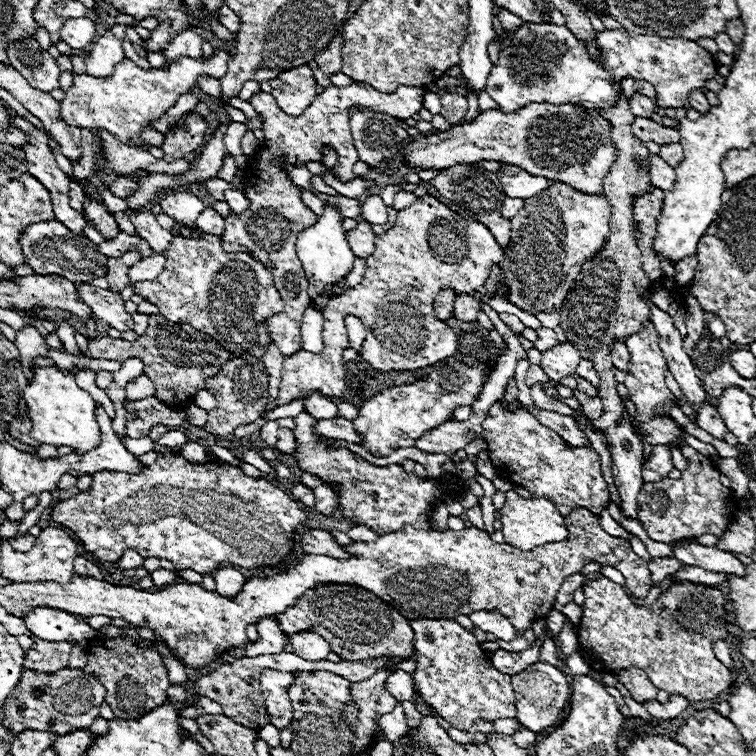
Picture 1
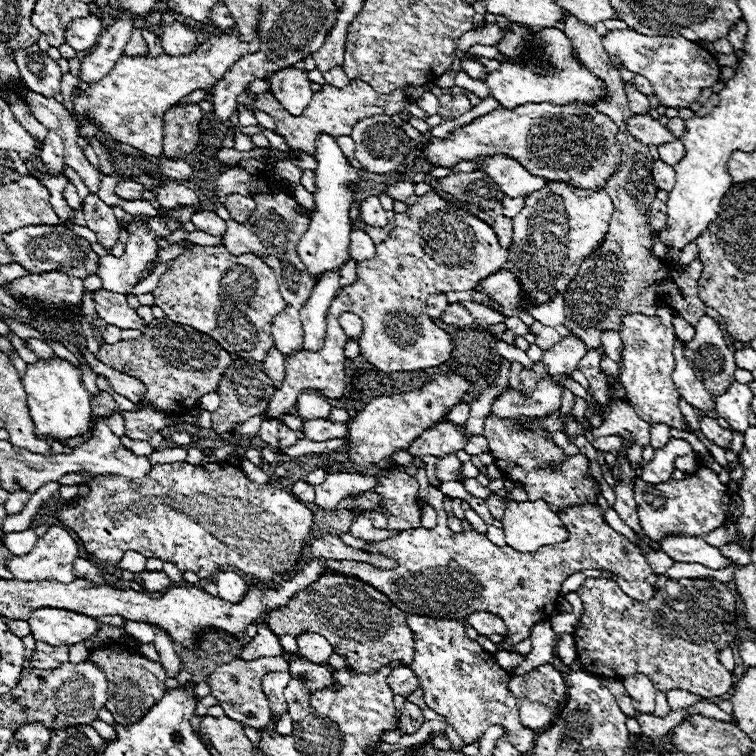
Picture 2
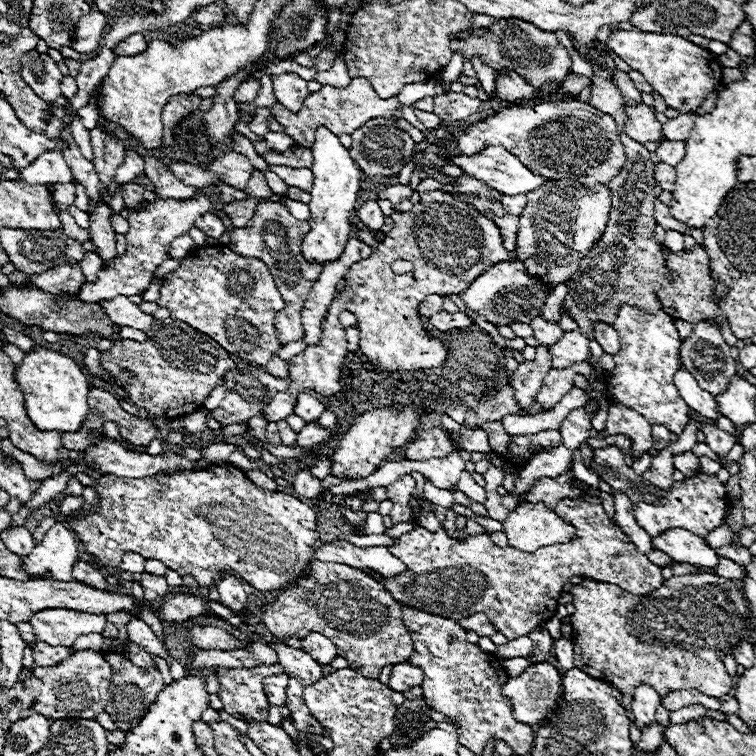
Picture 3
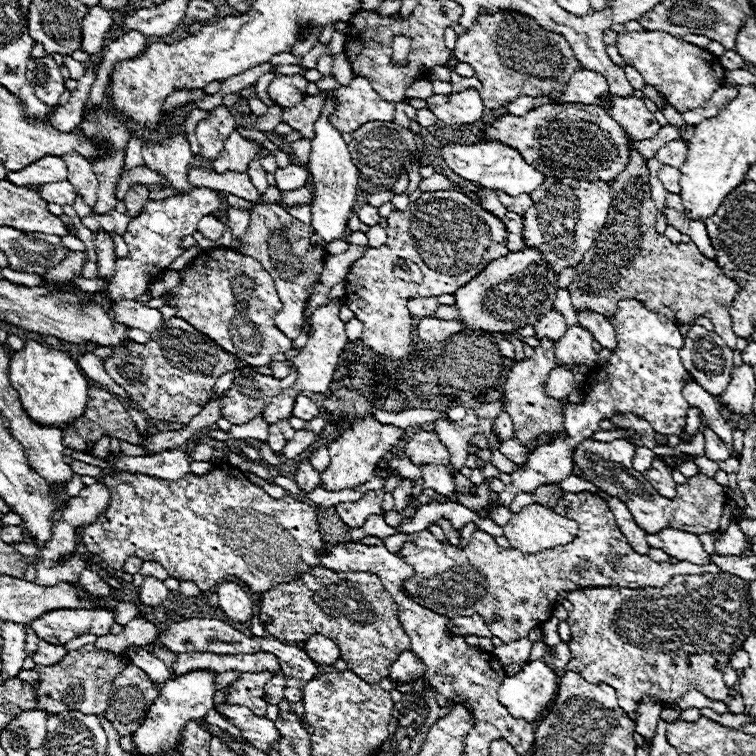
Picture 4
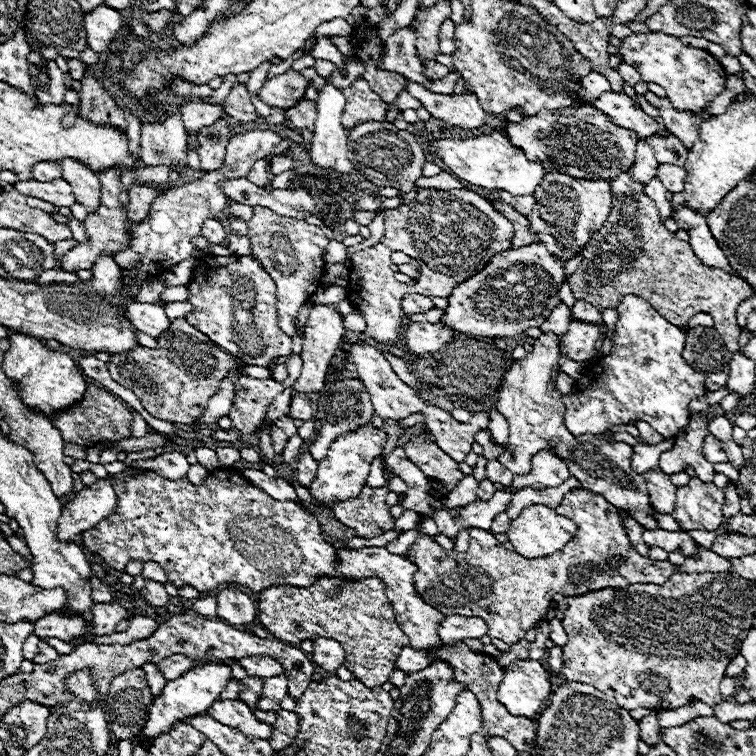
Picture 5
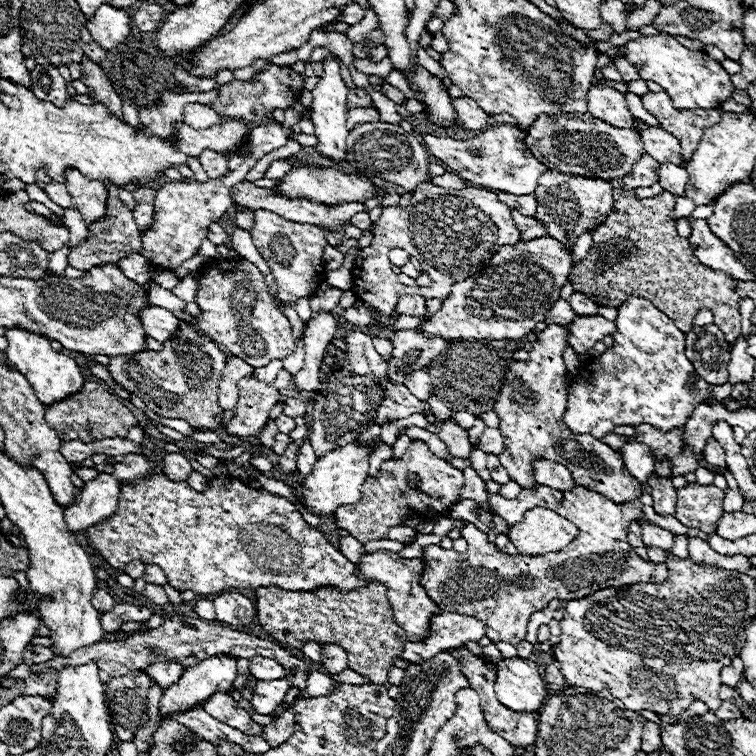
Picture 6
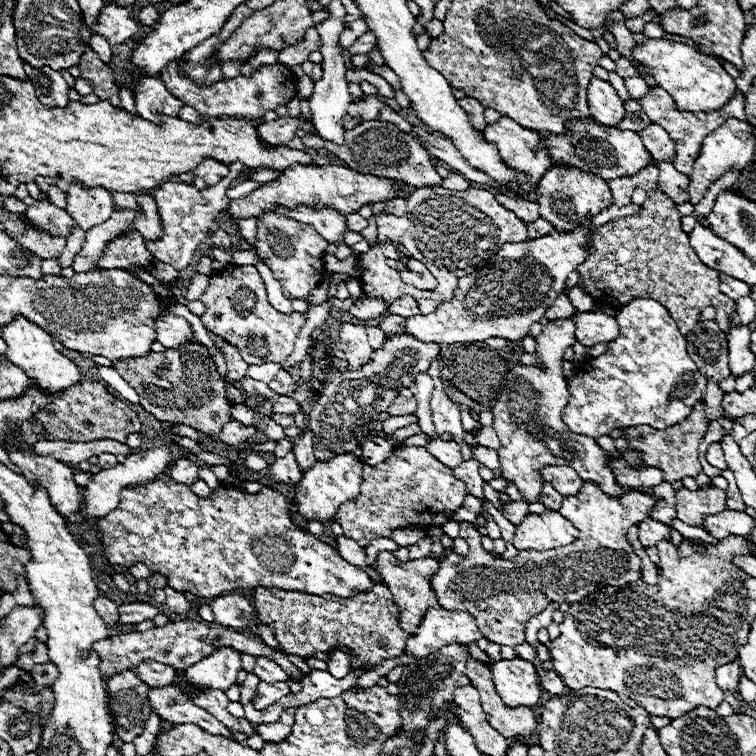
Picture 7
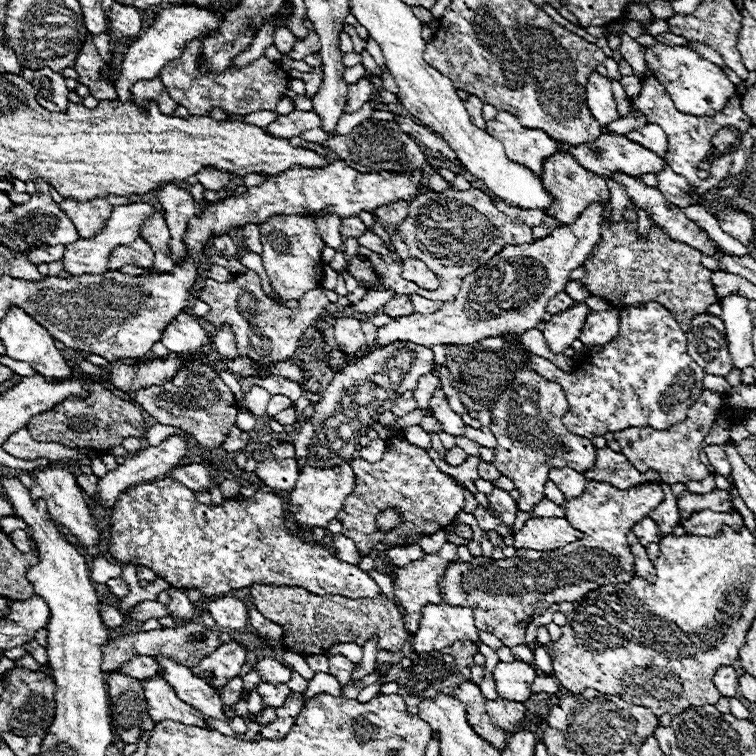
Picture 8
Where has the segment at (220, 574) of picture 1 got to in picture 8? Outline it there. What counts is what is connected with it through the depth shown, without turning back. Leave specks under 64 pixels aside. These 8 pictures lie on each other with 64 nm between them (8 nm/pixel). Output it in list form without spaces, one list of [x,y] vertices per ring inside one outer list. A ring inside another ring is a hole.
[[[236,596],[216,598],[208,604],[208,610],[218,626],[238,630],[248,624],[248,606]]]

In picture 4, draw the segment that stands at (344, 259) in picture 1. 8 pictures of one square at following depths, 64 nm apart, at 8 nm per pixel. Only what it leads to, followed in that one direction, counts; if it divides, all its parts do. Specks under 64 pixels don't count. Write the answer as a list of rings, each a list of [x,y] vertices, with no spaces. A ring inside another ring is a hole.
[[[332,102],[324,104],[324,116],[316,122],[316,136],[312,140],[312,152],[308,170],[314,178],[314,198],[310,204],[312,210],[312,228],[314,234],[310,236],[310,244],[324,244],[328,246],[334,240],[344,240],[348,232],[348,216],[356,204],[356,192],[360,182],[360,170],[352,164],[348,144],[342,140],[340,132],[332,128],[328,122],[328,110],[332,110]]]

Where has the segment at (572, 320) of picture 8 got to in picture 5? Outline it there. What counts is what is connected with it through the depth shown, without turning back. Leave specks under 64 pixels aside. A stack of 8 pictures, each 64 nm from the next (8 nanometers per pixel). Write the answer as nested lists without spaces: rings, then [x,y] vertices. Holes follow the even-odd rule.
[[[540,334],[536,338],[534,350],[524,358],[516,360],[504,376],[500,386],[500,398],[496,402],[496,410],[504,414],[510,422],[510,452],[498,456],[498,462],[508,468],[512,474],[528,474],[530,458],[542,448],[554,446],[558,456],[568,464],[572,476],[576,476],[584,488],[602,494],[610,504],[624,508],[630,516],[642,524],[644,528],[660,528],[654,514],[658,514],[650,502],[650,494],[646,490],[646,480],[642,474],[634,472],[630,466],[632,446],[626,442],[608,442],[598,436],[580,436],[574,438],[564,426],[564,404],[562,396],[554,390],[554,376],[560,370],[560,336],[556,334]]]

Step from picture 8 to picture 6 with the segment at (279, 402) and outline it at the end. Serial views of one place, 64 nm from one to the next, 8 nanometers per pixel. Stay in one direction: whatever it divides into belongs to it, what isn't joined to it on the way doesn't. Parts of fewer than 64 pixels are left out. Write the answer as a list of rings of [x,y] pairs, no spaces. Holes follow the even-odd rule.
[[[284,398],[284,414],[290,418],[306,416],[306,404],[296,398]]]

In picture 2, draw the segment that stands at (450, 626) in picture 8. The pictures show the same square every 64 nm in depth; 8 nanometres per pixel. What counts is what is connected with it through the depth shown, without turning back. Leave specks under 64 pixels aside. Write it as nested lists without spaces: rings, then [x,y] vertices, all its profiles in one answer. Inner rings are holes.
[[[474,612],[474,614],[466,616],[466,620],[476,628],[478,634],[484,634],[484,636],[490,636],[490,634],[508,636],[508,628],[506,628],[504,620],[500,620],[496,614],[490,614],[490,612]],[[404,666],[394,668],[386,682],[388,682],[388,686],[392,688],[394,694],[404,696],[404,698],[408,698],[408,696],[418,688],[418,678],[416,678],[416,674],[414,674],[410,668],[404,668]]]

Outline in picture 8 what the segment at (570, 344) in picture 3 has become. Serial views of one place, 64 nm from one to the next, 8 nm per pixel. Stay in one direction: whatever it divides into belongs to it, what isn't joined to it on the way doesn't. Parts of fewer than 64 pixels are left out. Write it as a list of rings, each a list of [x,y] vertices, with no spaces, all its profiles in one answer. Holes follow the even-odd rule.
[[[608,308],[604,312],[590,312],[578,340],[592,348],[592,346],[602,346],[608,344],[612,338],[618,336],[618,326],[620,324],[620,310],[618,308]]]

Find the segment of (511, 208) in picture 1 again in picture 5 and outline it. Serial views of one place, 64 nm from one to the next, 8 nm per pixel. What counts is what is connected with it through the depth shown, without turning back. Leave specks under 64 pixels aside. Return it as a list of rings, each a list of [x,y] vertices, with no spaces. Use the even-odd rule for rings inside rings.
[[[496,190],[494,192],[504,204],[508,204],[508,206],[512,206],[516,212],[520,212],[520,214],[524,214],[524,216],[528,216],[530,212],[532,212],[532,208],[534,208],[534,204],[536,204],[536,200],[530,196],[530,194],[526,194],[526,196],[512,196],[512,194],[508,194],[508,192],[504,192],[504,190]]]

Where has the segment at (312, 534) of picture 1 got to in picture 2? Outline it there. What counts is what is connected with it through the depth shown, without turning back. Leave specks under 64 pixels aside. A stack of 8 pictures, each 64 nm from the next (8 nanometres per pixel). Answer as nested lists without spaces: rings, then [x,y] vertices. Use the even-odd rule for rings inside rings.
[[[314,536],[310,540],[310,552],[314,558],[330,558],[330,560],[354,560],[354,562],[370,562],[380,568],[394,568],[396,562],[388,560],[380,554],[366,554],[362,550],[346,546],[338,536]]]

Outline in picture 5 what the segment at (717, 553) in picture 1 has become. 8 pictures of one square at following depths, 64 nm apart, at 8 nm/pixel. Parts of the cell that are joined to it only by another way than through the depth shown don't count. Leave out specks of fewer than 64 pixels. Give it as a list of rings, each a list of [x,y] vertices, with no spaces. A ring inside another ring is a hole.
[[[658,528],[658,530],[644,530],[642,538],[648,546],[658,546],[666,552],[674,552],[680,548],[686,558],[700,558],[698,544],[692,540],[688,532],[670,532]]]

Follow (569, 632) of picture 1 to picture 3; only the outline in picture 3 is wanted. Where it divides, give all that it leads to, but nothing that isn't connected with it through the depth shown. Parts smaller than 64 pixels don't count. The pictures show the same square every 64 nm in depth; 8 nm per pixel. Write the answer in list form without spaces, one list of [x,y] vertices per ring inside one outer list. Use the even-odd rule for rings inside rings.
[[[562,636],[560,640],[556,640],[553,649],[553,655],[556,656],[556,662],[560,668],[564,668],[564,670],[574,668],[574,644],[570,638]]]

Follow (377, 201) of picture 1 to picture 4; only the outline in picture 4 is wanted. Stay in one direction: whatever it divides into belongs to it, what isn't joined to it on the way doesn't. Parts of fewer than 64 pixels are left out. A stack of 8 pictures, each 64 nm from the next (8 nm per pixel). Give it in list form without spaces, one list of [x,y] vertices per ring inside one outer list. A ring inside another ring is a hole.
[[[370,204],[360,206],[360,208],[356,210],[356,216],[358,216],[358,218],[360,218],[360,222],[362,222],[362,224],[366,224],[366,226],[376,226],[376,224],[380,224],[378,208],[374,208],[374,206],[370,206]]]

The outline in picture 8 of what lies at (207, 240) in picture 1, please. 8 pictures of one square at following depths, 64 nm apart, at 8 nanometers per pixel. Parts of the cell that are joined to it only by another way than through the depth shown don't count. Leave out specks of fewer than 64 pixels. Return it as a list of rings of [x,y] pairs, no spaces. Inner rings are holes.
[[[246,270],[246,274],[234,276],[232,282],[216,282],[208,278],[198,298],[210,306],[204,320],[214,328],[228,324],[234,332],[238,354],[260,364],[274,364],[292,358],[304,330],[314,322],[316,316],[322,314],[328,304],[324,288],[314,288],[312,292],[306,292],[298,308],[280,308],[266,296],[260,276],[254,270]]]

